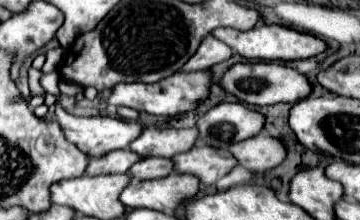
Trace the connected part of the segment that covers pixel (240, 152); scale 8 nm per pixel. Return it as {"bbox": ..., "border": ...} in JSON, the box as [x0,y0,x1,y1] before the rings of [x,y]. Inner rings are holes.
{"bbox":[229,132,285,174],"border":[[[259,132],[253,138],[231,144],[229,152],[237,158],[239,166],[257,174],[275,168],[285,158],[285,146],[277,138],[271,138],[267,132]]]}

